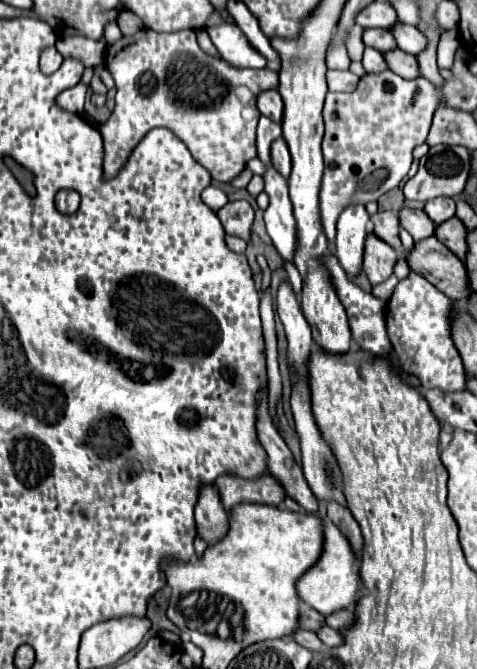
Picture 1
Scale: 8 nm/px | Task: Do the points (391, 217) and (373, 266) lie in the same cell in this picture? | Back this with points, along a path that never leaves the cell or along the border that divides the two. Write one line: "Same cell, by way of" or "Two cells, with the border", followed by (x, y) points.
Two cells, with the border (372, 229), (378, 234), (378, 237), (381, 237), (384, 241), (387, 241), (388, 245), (391, 245), (396, 250), (396, 253), (398, 255)

